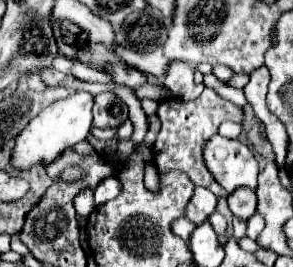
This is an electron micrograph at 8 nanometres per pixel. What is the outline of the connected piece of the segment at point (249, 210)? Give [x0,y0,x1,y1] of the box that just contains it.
[227,188,257,220]

